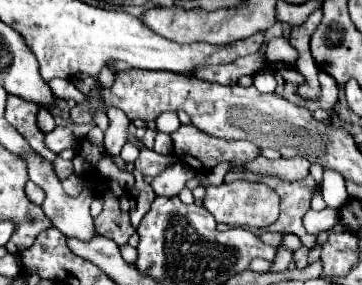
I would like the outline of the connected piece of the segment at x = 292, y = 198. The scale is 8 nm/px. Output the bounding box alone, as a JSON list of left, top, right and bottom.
[225,169,315,249]

